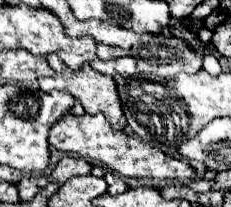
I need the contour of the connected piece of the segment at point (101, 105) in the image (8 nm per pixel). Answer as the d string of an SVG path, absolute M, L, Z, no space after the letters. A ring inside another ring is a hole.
M49 54L47 56L47 62L51 64L51 68L57 72L55 78L41 78L39 80L39 86L43 92L51 92L51 90L61 90L61 92L69 92L71 96L75 96L87 114L97 114L101 112L109 124L115 128L115 130L123 130L125 128L125 114L123 114L123 108L121 108L121 100L119 100L119 94L117 94L117 88L115 88L115 80L111 76L105 76L105 74L99 74L97 70L93 70L89 64L83 64L81 70L71 70L69 66L65 66L57 56Z

